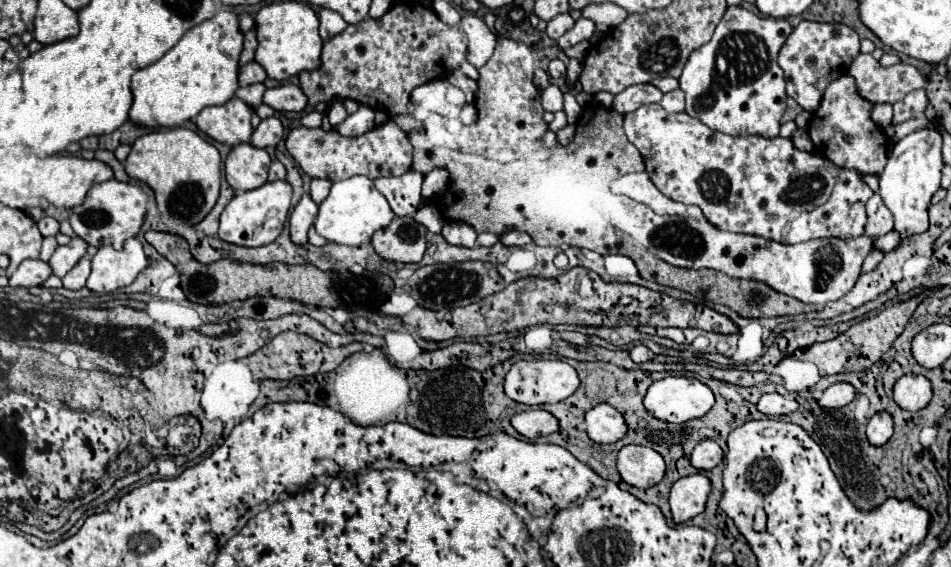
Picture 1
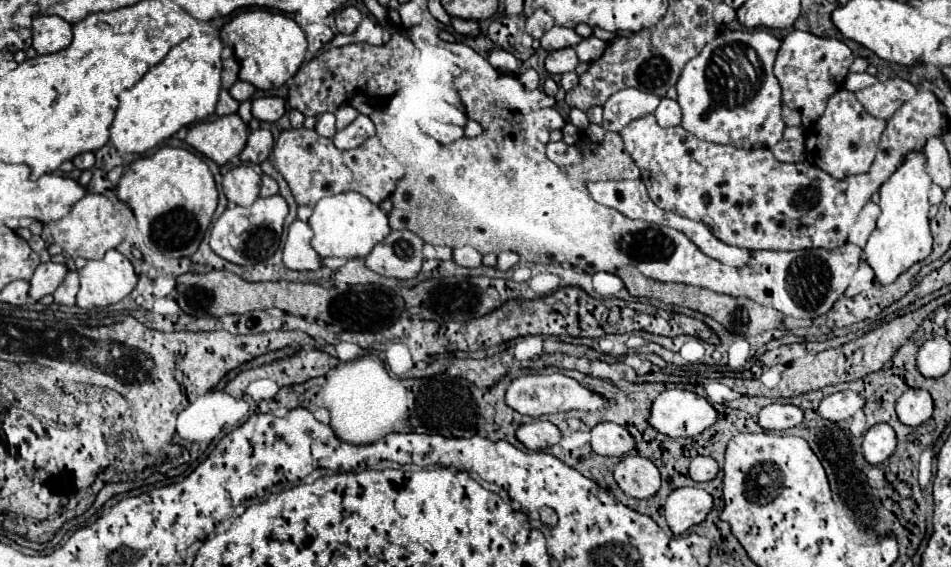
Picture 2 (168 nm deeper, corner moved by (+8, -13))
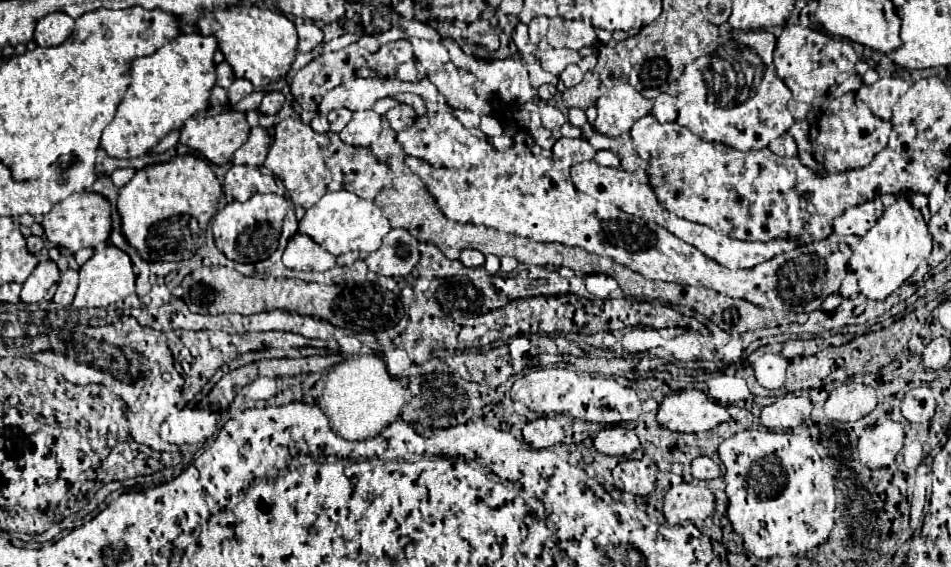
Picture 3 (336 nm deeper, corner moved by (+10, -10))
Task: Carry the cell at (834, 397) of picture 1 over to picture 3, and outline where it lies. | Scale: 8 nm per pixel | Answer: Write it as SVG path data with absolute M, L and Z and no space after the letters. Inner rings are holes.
M850 382L838 386L824 404L824 414L830 420L854 422L864 418L876 408L876 392L862 382Z

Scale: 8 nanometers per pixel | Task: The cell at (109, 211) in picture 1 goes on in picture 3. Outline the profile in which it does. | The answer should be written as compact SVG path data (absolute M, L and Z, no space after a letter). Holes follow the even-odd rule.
M74 192L68 198L56 202L48 214L42 216L42 228L46 238L54 246L62 246L70 250L72 254L82 250L82 248L96 248L96 244L106 242L106 236L110 232L110 212L112 208L108 206L106 200L98 198L92 192Z

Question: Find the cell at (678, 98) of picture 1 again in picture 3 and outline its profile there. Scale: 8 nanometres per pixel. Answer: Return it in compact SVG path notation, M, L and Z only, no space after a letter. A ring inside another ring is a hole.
M660 94L658 98L654 98L652 116L658 122L672 122L672 120L676 120L676 98L672 98L668 94Z

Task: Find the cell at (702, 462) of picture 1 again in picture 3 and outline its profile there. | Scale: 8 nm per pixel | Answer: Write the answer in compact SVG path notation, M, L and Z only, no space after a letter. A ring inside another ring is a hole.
M700 456L692 462L692 476L698 478L698 480L712 480L718 474L720 474L718 464L708 456Z

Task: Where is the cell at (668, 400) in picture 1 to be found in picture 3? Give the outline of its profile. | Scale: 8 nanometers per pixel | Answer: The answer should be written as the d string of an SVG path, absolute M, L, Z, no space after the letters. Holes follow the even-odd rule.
M682 390L668 394L658 410L658 422L674 432L704 432L728 420L726 406L714 402L702 390Z

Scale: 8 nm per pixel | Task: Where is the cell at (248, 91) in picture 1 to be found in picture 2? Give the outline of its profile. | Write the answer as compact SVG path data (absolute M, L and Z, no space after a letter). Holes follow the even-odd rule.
M222 89L220 93L220 101L218 101L218 115L228 115L228 113L238 113L238 107L240 103L236 99L232 99L228 95L226 89Z

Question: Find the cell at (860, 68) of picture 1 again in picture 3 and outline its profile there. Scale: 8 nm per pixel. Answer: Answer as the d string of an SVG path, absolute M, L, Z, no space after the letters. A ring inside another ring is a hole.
M886 76L886 78L878 78L874 84L860 86L860 90L856 92L856 96L862 102L866 102L866 106L874 114L874 118L890 120L892 106L908 90L908 86L910 84L906 80L902 80L902 78Z

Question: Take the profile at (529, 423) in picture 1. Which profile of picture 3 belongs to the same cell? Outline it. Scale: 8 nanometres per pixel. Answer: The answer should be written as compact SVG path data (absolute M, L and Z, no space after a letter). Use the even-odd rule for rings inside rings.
M536 418L524 426L522 434L532 448L554 448L564 438L564 426L560 418Z

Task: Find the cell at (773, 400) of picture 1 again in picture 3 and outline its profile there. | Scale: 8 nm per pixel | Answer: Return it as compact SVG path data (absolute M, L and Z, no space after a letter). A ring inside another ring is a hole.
M786 394L774 404L762 408L760 422L770 430L790 430L804 424L812 414L812 402L806 396Z

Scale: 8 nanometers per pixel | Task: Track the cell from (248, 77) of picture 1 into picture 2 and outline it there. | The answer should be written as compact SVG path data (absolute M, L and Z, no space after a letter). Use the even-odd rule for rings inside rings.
M236 81L236 85L232 85L228 93L230 93L236 101L248 101L248 99L252 99L254 91L256 91L256 87L254 87L252 83L246 83L246 81Z

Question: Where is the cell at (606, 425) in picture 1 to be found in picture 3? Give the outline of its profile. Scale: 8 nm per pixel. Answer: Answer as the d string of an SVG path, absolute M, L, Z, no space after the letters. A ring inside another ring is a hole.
M610 426L600 430L594 440L598 452L608 456L626 456L640 446L640 440L632 428L626 426Z

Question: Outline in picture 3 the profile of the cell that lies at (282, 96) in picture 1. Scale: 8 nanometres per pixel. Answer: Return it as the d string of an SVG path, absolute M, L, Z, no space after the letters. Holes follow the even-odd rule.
M268 92L268 94L264 94L262 104L258 106L258 110L260 110L262 114L274 115L281 109L284 103L285 96L281 92Z

